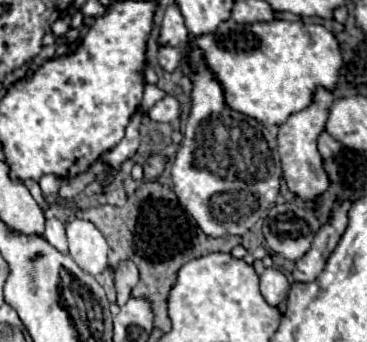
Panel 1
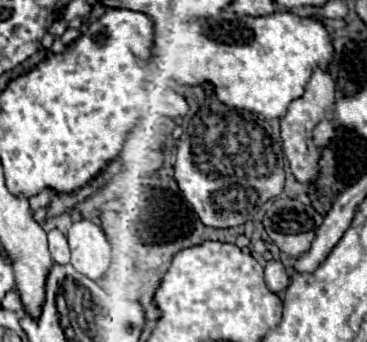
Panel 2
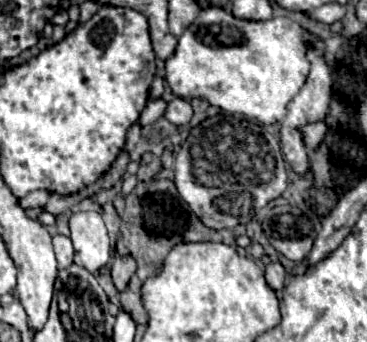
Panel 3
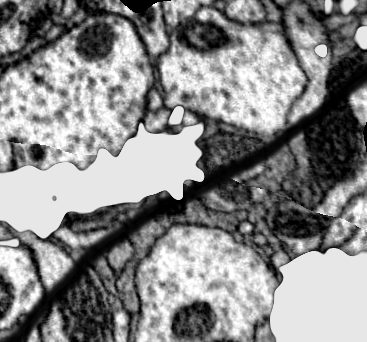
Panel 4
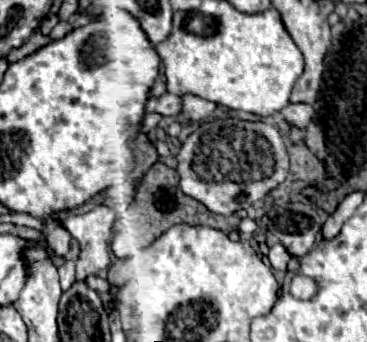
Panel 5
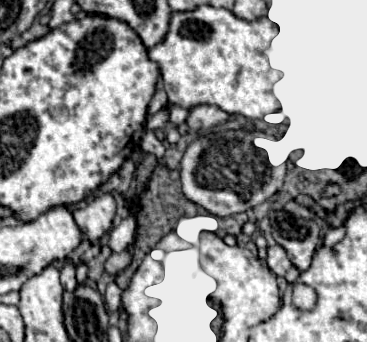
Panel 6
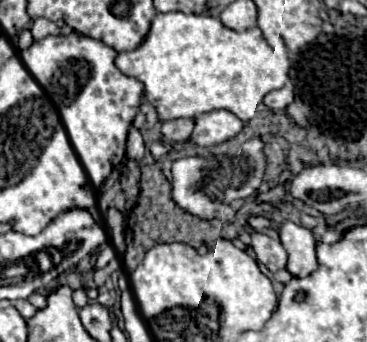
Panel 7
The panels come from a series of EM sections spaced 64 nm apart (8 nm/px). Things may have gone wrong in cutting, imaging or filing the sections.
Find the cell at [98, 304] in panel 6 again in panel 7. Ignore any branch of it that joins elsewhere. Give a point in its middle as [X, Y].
[96, 319]

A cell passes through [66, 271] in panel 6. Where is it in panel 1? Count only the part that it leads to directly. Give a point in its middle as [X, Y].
[56, 235]

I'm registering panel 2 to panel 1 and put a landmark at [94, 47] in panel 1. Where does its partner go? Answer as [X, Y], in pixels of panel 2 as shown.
[93, 52]

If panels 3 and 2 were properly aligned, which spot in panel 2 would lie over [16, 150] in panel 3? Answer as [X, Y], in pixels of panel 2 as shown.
[15, 155]

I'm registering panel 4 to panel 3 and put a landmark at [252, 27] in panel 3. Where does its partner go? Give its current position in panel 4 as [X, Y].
[246, 30]

